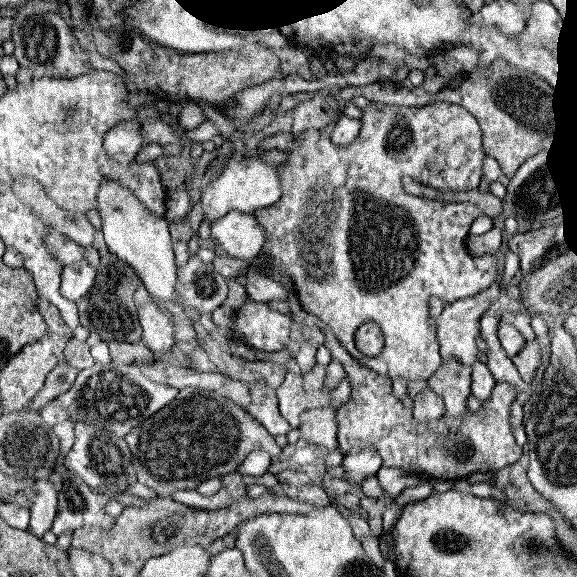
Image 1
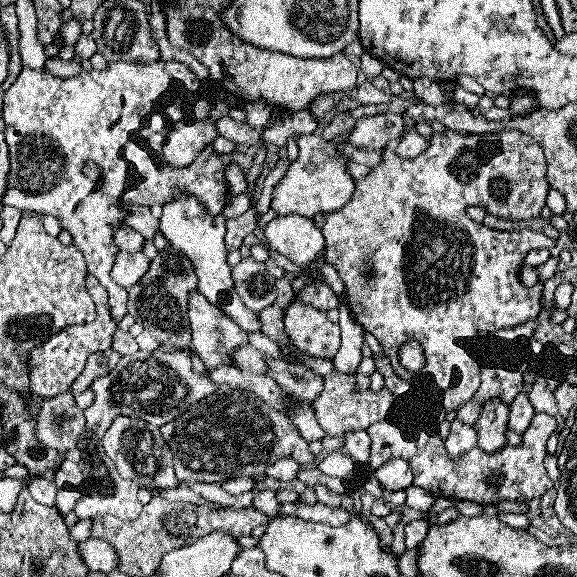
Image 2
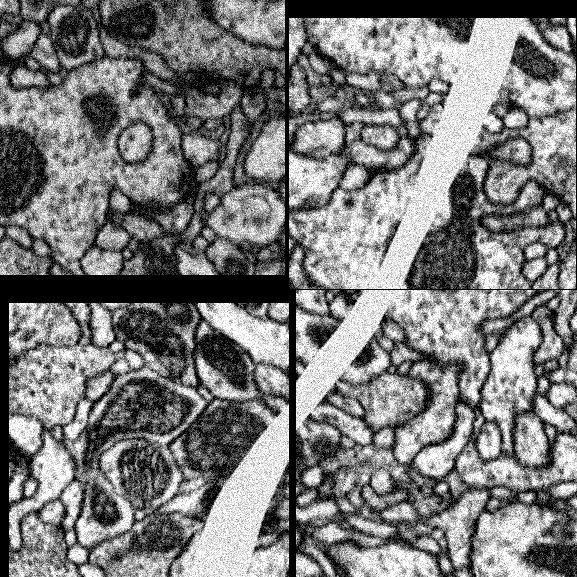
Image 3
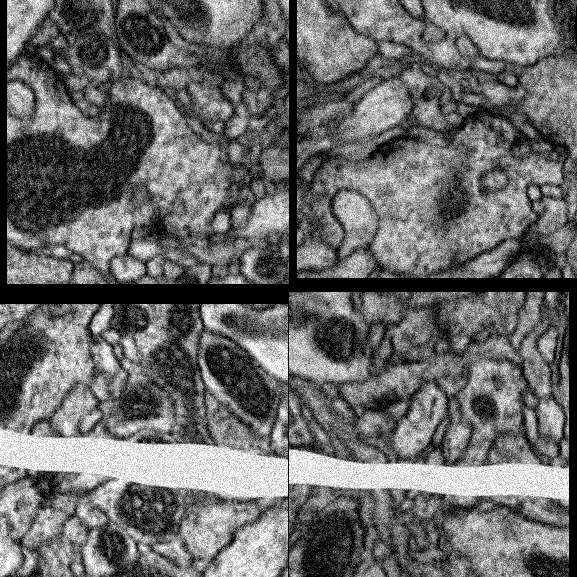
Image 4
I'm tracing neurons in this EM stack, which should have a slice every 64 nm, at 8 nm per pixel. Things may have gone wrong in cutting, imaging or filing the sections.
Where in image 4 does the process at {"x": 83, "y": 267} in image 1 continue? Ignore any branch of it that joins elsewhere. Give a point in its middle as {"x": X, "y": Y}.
{"x": 125, "y": 270}

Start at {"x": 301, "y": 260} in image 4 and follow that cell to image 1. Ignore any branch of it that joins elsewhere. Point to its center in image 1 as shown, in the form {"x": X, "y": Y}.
{"x": 257, "y": 325}

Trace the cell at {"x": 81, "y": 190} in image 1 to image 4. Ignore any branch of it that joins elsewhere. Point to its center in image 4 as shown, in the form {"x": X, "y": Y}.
{"x": 60, "y": 181}

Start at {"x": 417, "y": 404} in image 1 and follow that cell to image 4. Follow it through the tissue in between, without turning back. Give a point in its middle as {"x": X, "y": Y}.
{"x": 454, "y": 446}

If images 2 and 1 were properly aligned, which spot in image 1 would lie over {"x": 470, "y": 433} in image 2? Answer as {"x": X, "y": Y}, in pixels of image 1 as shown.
{"x": 435, "y": 409}

